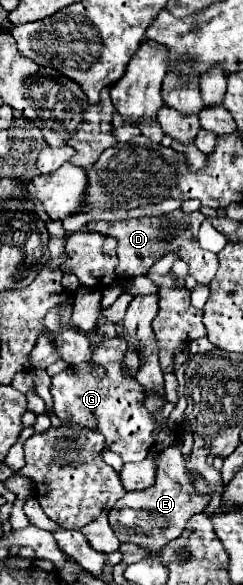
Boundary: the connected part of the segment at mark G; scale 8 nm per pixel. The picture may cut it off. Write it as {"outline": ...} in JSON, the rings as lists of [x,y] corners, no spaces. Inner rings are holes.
{"outline":[[[104,339],[100,347],[92,349],[92,361],[80,363],[80,369],[68,369],[52,377],[50,393],[54,399],[54,413],[62,423],[80,425],[86,429],[96,429],[106,437],[106,449],[118,453],[124,463],[128,461],[144,461],[150,447],[154,445],[152,429],[154,419],[144,407],[144,391],[138,383],[122,373],[122,357],[126,353],[126,341]],[[92,365],[102,365],[106,375],[96,379],[92,375]]]}

